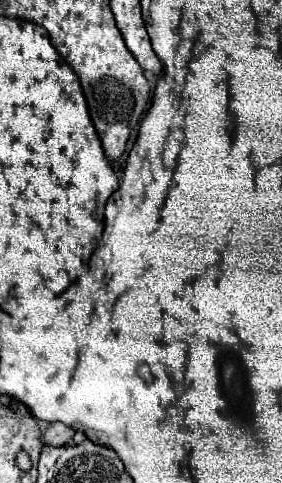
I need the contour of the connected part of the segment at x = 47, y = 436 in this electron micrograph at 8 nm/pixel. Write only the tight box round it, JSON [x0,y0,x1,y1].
[43,422,75,446]

